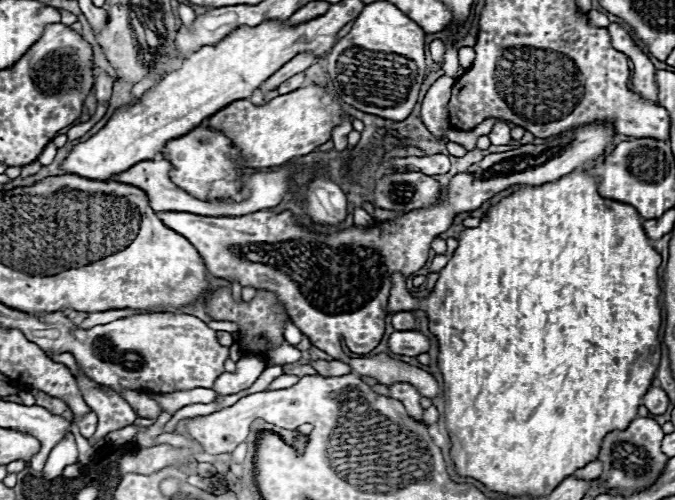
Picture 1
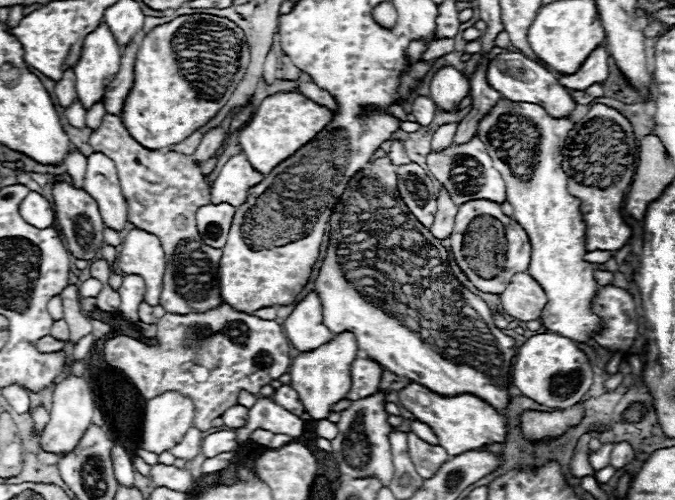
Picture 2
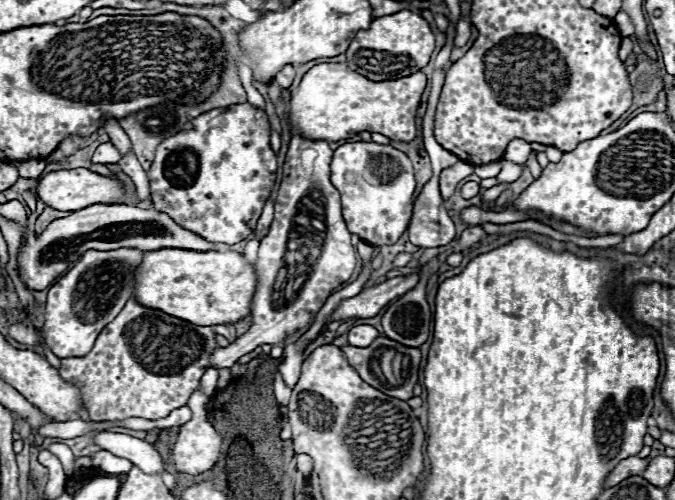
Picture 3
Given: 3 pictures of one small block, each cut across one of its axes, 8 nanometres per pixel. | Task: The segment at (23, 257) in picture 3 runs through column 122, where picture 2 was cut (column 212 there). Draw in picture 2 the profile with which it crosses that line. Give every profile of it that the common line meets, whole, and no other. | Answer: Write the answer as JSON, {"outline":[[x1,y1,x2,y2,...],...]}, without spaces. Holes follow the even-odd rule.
{"outline":[[222,202,222,204,206,204,196,212,196,226,204,242,212,248,222,248,226,244,232,218,236,208]]}

